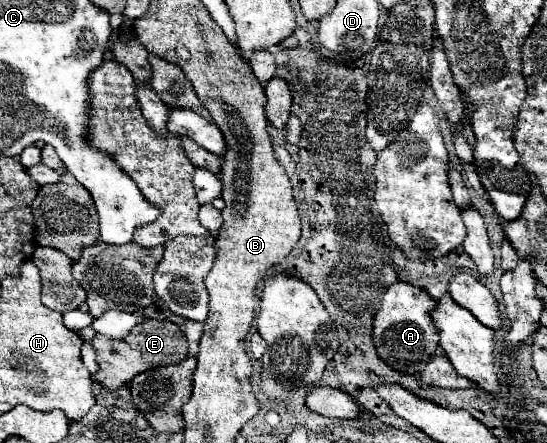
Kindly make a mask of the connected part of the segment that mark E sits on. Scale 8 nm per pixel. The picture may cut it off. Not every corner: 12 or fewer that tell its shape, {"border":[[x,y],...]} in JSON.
{"border":[[147,319],[127,339],[95,335],[97,373],[109,391],[189,353],[175,323]]}

